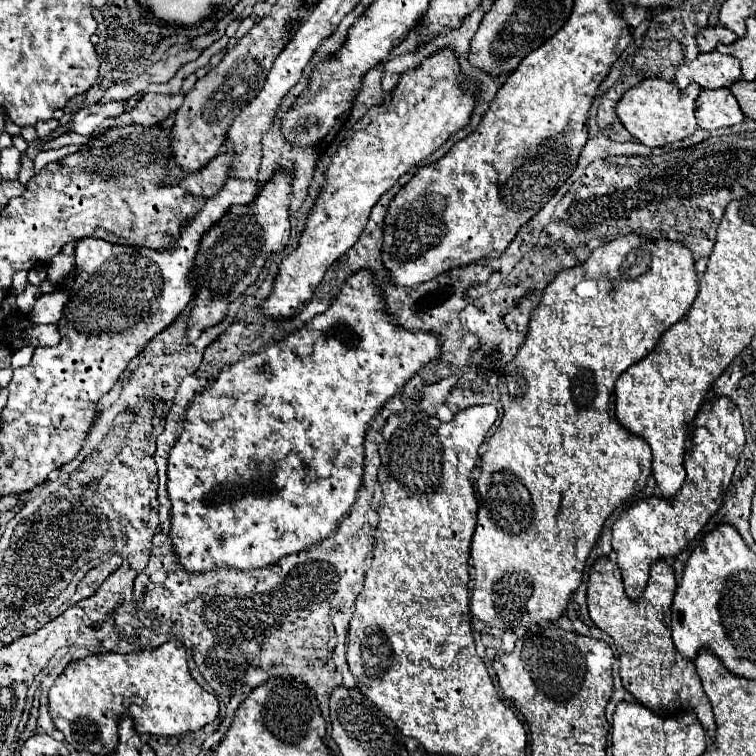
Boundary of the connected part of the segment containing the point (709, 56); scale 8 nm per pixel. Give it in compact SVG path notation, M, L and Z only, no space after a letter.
M719 51L699 53L697 59L681 65L675 75L679 89L685 89L689 83L697 83L703 89L731 87L741 79L741 67L735 57L721 55Z

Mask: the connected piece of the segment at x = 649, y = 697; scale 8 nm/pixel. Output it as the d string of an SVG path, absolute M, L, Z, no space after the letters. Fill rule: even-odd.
M599 559L589 573L587 587L587 605L593 623L607 631L619 651L621 661L621 679L623 687L647 709L663 715L677 715L683 711L693 711L701 721L705 735L709 741L717 735L715 719L711 711L711 703L701 687L701 679L695 673L695 663L691 659L683 659L671 639L671 603L675 597L677 581L673 569L667 561L657 561L651 567L651 577L639 601L631 601L623 593L623 579L619 567L609 559Z

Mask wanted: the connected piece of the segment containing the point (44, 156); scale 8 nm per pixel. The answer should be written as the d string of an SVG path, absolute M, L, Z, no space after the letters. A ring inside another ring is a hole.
M69 145L57 149L57 151L41 151L41 153L35 157L35 173L39 173L49 161L57 161L57 159L61 159L61 157L65 157L65 155L69 155L69 153L81 151L81 147L83 146Z

